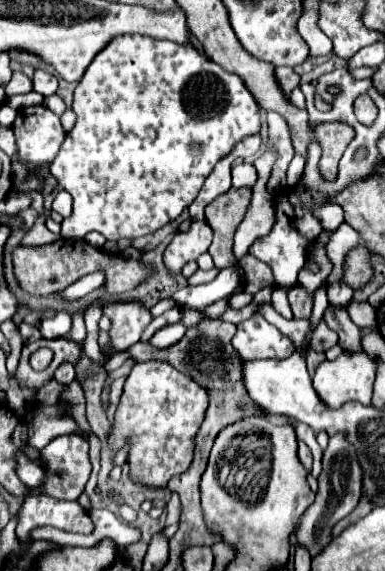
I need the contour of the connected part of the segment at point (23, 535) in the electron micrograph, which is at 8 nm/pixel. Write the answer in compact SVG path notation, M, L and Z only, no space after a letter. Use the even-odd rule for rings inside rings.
M29 496L21 506L21 520L17 524L17 538L21 542L21 554L27 552L33 542L31 530L37 526L53 526L65 532L91 534L93 522L79 502L65 502L51 496Z

